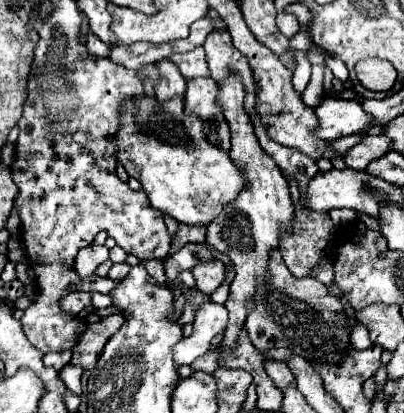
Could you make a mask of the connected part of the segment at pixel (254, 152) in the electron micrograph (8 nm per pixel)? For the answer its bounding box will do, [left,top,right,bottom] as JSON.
[207,76,293,348]

